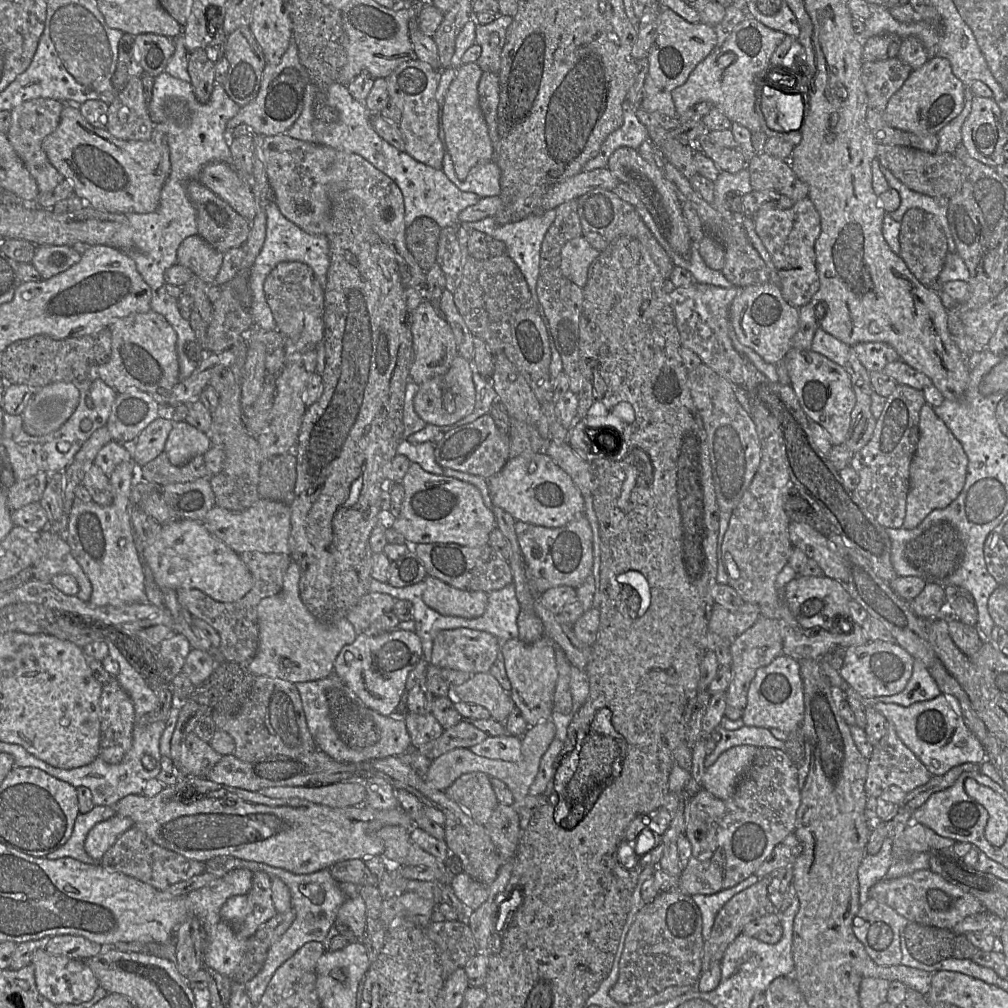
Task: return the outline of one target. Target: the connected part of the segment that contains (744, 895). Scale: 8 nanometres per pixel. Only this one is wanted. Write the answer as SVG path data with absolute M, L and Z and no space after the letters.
M769 876L759 879L755 884L735 895L718 912L710 938L704 942L702 972L707 971L713 963L721 961L728 946L742 933L749 922L776 911L769 898Z

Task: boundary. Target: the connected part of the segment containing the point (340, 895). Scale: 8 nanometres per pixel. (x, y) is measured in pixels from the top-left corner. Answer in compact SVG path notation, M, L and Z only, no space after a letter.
M234 857L213 858L205 862L205 865L207 872L214 875L225 875L238 868L246 868L253 873L263 871L270 877L281 879L290 890L292 909L283 914L277 913L277 915L287 915L289 912L293 912L295 913L295 919L288 930L268 950L266 960L260 972L244 984L245 992L253 1007L255 1007L263 996L275 971L303 945L308 942L321 942L324 944L325 950L328 949L328 939L332 933L336 932L335 921L338 909L348 897L341 889L340 883L332 877L328 870L321 870L307 875L298 875L281 868L274 868L263 863L241 860Z

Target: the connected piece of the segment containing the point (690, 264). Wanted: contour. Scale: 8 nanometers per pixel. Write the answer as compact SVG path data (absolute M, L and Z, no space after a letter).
M693 245L688 256L681 256L673 252L669 252L675 266L680 266L689 270L694 281L701 284L709 284L723 288L732 287L722 271L713 270L708 267L703 260L698 247Z

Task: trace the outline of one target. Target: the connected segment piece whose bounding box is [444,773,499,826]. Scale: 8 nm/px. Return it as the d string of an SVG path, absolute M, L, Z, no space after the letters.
M466 773L455 780L444 793L483 826L488 823L499 804L490 778L484 773Z

